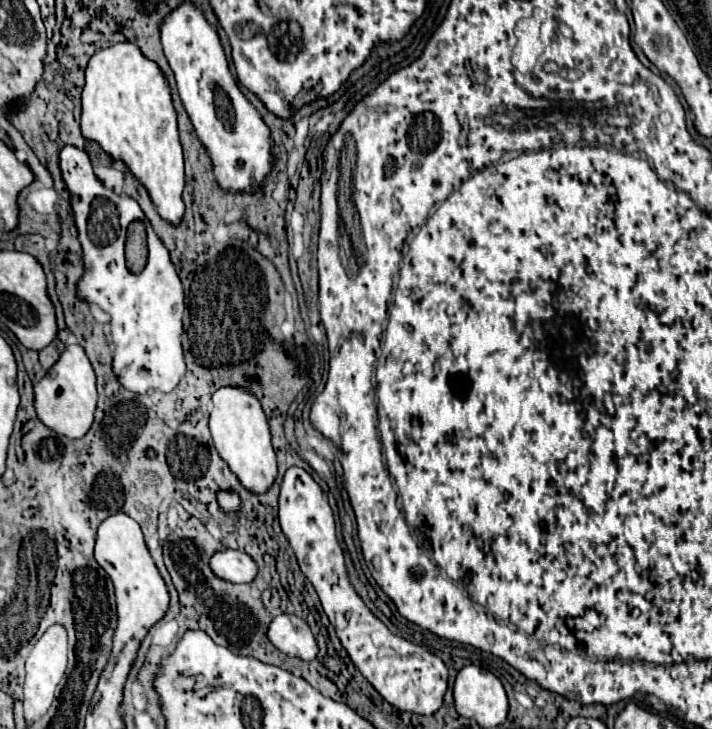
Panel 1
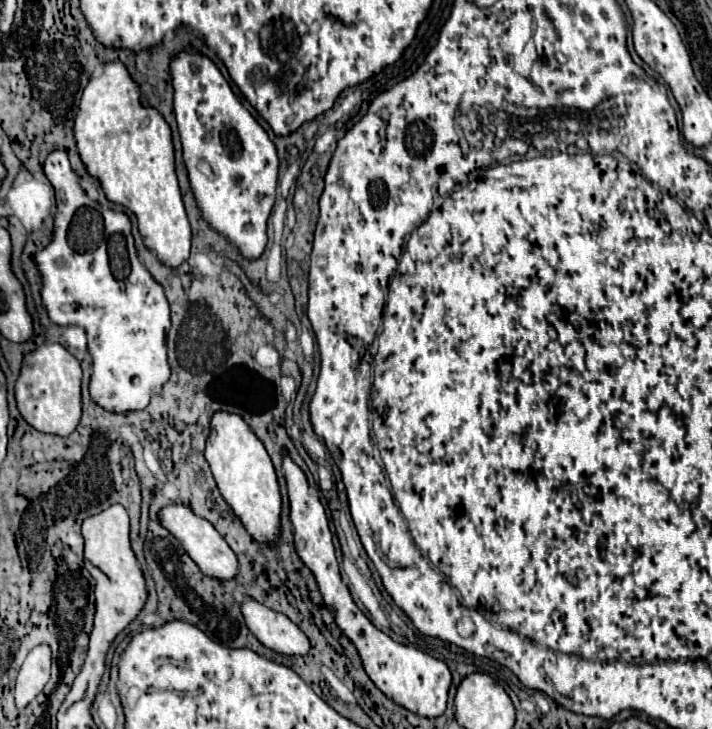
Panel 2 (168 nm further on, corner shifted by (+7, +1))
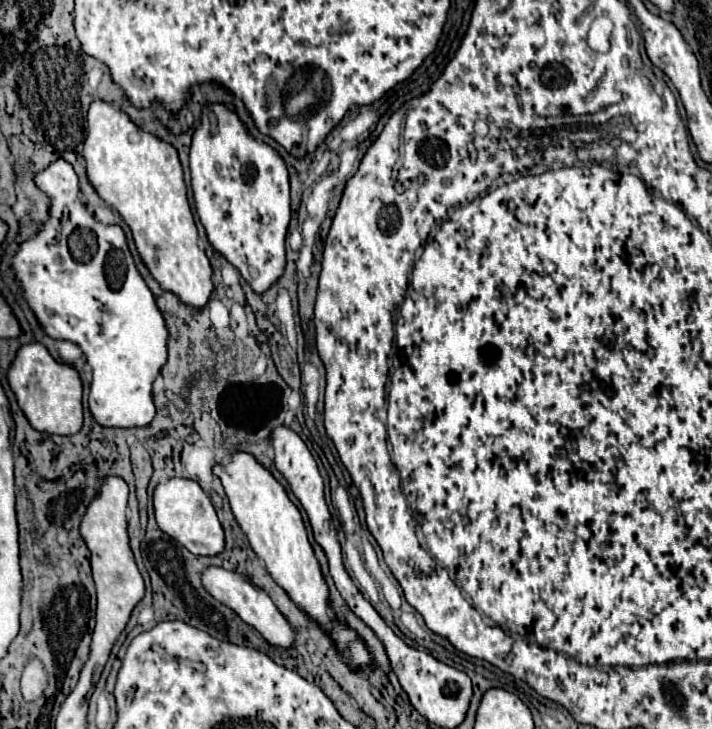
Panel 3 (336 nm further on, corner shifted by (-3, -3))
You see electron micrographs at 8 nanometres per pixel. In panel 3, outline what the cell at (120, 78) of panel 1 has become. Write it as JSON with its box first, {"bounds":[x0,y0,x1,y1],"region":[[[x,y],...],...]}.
{"bounds":[84,100,216,310],"region":[[[96,100],[88,110],[84,160],[90,184],[132,230],[136,250],[152,278],[182,304],[204,310],[216,284],[212,266],[198,248],[198,230],[188,206],[178,152],[160,138],[142,132],[112,104]]]}

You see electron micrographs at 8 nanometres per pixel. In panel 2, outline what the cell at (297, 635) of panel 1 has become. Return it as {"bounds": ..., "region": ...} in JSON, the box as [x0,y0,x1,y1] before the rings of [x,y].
{"bounds":[242,598,310,656],"region":[[[252,598],[242,600],[242,612],[252,634],[270,650],[286,656],[306,656],[310,650],[308,636],[284,614],[274,612]]]}

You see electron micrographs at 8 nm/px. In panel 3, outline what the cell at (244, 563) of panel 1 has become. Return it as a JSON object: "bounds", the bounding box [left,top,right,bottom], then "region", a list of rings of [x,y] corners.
{"bounds":[152,478,224,556],"region":[[[170,478],[168,482],[156,486],[152,500],[158,528],[176,542],[180,542],[182,546],[186,546],[192,554],[214,556],[224,550],[224,530],[218,522],[210,498],[204,494],[198,482],[186,478]]]}

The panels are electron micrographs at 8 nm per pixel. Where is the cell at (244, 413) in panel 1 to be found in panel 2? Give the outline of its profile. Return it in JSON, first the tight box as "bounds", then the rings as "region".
{"bounds":[204,410,282,542],"region":[[[218,410],[210,422],[204,456],[212,468],[218,490],[222,492],[234,514],[242,520],[246,530],[260,542],[274,542],[278,538],[282,506],[280,488],[272,460],[260,438],[256,438],[252,428],[248,426],[248,422],[244,422],[240,414],[228,414],[226,410]]]}

